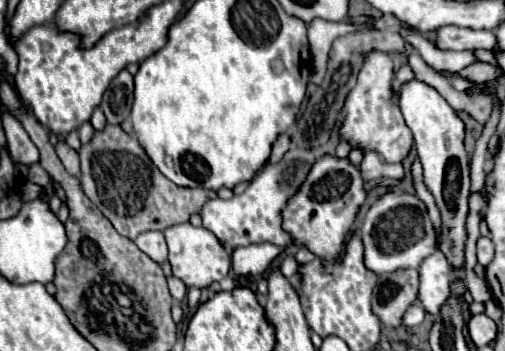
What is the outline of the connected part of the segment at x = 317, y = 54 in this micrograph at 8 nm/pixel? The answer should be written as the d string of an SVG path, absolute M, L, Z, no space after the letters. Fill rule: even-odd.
M315 20L309 24L307 32L309 32L309 48L313 54L313 74L311 74L313 84L319 84L325 76L325 70L327 70L325 56L329 54L333 40L361 28L367 28L367 26L353 26L347 22L325 22L325 20Z

